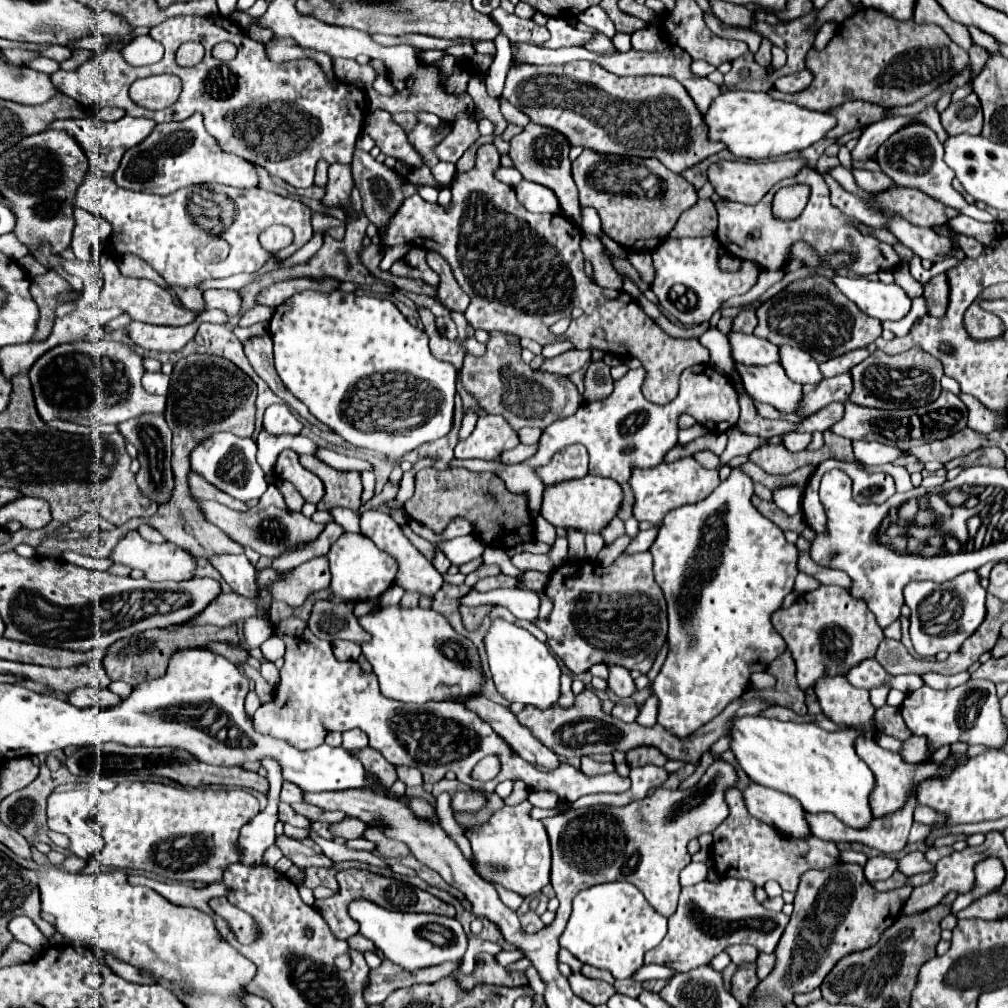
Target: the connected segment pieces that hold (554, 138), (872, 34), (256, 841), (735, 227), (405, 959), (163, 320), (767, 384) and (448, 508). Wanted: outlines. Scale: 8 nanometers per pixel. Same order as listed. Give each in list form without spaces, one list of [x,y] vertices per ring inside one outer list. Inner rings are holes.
[[[528,124],[520,134],[516,134],[510,140],[510,158],[514,160],[514,166],[520,170],[520,174],[530,182],[536,182],[554,190],[564,210],[564,216],[568,220],[574,220],[574,224],[580,224],[582,220],[580,202],[578,202],[576,184],[572,180],[572,172],[570,172],[568,152],[570,152],[570,146],[566,144],[566,138],[560,132],[554,132],[552,128],[542,128],[538,124]]]
[[[862,8],[838,26],[822,52],[808,52],[806,66],[814,72],[814,84],[810,88],[796,94],[782,94],[772,88],[768,94],[822,112],[848,100],[866,100],[892,108],[912,104],[960,74],[968,66],[968,52],[954,44],[938,26],[918,26],[914,20],[898,22],[874,8]]]
[[[264,758],[262,766],[268,770],[268,806],[254,816],[240,832],[240,848],[242,848],[242,864],[254,866],[262,864],[262,856],[268,846],[274,844],[274,826],[278,822],[278,794],[284,782],[280,764],[274,758]]]
[[[802,168],[794,178],[786,178],[782,182],[778,182],[754,206],[740,204],[740,202],[726,202],[726,204],[716,202],[716,208],[718,208],[718,220],[720,220],[718,232],[716,232],[718,242],[724,246],[724,250],[728,254],[732,254],[740,260],[756,262],[762,270],[782,270],[788,264],[788,260],[792,258],[792,246],[796,242],[804,242],[810,248],[814,248],[814,252],[820,256],[822,266],[828,266],[824,256],[838,254],[838,252],[850,254],[852,260],[848,264],[844,264],[842,268],[848,272],[854,272],[856,276],[870,276],[880,270],[892,270],[892,268],[900,266],[900,262],[902,262],[902,258],[894,252],[892,246],[880,242],[872,234],[864,234],[860,230],[860,224],[862,224],[860,220],[846,216],[836,206],[832,206],[828,184],[816,170],[810,170],[810,168]],[[792,184],[808,184],[812,190],[810,200],[808,200],[804,212],[796,220],[790,220],[790,222],[776,220],[770,212],[770,202],[778,188],[792,186]]]
[[[354,900],[354,904],[350,904],[350,916],[360,924],[360,934],[364,938],[372,940],[374,946],[380,948],[390,962],[406,970],[430,968],[442,962],[458,962],[468,948],[468,936],[456,918],[436,914],[390,912],[366,900]]]
[[[110,258],[102,260],[102,264],[104,264],[104,270],[106,270],[106,274],[104,274],[104,288],[102,288],[102,308],[118,306],[118,308],[124,310],[132,320],[146,322],[146,324],[184,326],[184,324],[194,322],[196,314],[192,314],[192,312],[186,310],[186,308],[178,308],[178,306],[172,302],[172,296],[170,296],[162,286],[158,286],[156,282],[146,280],[146,278],[128,278],[128,276],[122,276],[116,266],[110,266],[110,264],[114,264],[114,260],[110,260]]]
[[[738,364],[746,392],[756,402],[766,402],[784,414],[796,414],[802,400],[802,386],[794,384],[780,364],[750,368]]]
[[[424,468],[416,474],[416,490],[414,496],[404,504],[410,518],[430,528],[434,534],[442,534],[446,526],[454,518],[464,518],[472,524],[474,534],[490,546],[490,524],[498,528],[494,538],[494,546],[498,548],[514,548],[518,544],[534,542],[534,518],[528,508],[526,494],[516,494],[506,488],[498,476],[490,476],[488,472],[468,472],[464,468],[456,470],[436,470]]]

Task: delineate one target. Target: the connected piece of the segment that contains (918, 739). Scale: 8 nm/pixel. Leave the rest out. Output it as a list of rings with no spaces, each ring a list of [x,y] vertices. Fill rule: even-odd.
[[[910,736],[910,740],[904,742],[904,748],[900,754],[906,762],[922,762],[928,756],[926,750],[928,750],[928,742],[924,736]]]

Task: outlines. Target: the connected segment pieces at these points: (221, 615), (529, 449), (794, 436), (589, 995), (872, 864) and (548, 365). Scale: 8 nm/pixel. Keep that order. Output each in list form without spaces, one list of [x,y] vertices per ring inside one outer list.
[[[234,592],[230,594],[220,594],[218,600],[214,600],[214,604],[210,604],[210,608],[206,608],[202,612],[202,616],[196,616],[192,620],[192,624],[214,624],[214,626],[228,626],[234,624],[240,618],[252,618],[256,612],[254,604],[250,604],[250,600],[242,600],[240,596],[234,596]]]
[[[518,444],[516,448],[504,452],[504,454],[500,456],[500,460],[502,460],[504,464],[508,464],[508,462],[510,462],[510,464],[514,464],[514,462],[524,462],[526,458],[532,458],[534,452],[538,452],[538,444],[532,444],[532,446]]]
[[[792,432],[792,434],[786,434],[784,436],[784,446],[792,452],[800,452],[808,446],[810,442],[810,434],[804,434],[804,432]]]
[[[570,974],[568,982],[572,992],[590,1004],[606,1004],[610,996],[616,992],[612,984],[602,980],[590,980],[582,974]]]
[[[876,856],[876,858],[870,858],[864,866],[864,874],[866,874],[866,880],[868,882],[878,882],[878,880],[886,880],[892,876],[892,872],[896,870],[898,862],[890,856]]]
[[[568,350],[556,358],[544,360],[544,364],[538,368],[540,372],[548,374],[558,374],[558,376],[568,376],[576,370],[580,370],[584,364],[590,362],[590,350]]]

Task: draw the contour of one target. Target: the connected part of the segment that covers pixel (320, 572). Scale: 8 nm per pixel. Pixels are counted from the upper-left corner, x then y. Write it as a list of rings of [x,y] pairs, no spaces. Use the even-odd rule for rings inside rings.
[[[326,556],[312,558],[268,584],[270,596],[274,600],[282,600],[292,608],[298,608],[306,602],[306,598],[318,590],[326,590],[330,586],[330,570]]]

